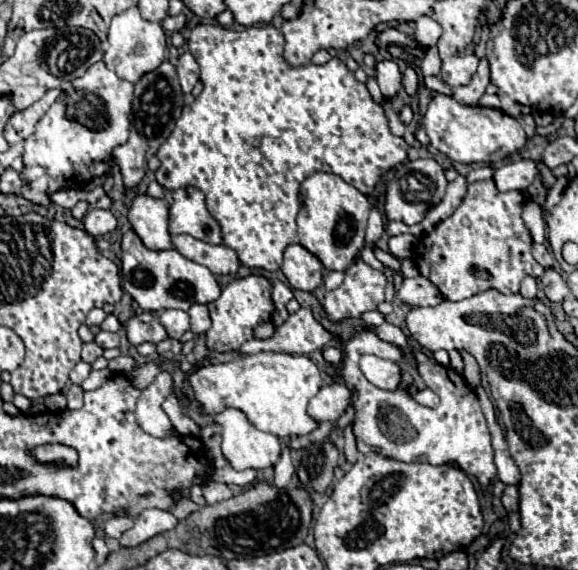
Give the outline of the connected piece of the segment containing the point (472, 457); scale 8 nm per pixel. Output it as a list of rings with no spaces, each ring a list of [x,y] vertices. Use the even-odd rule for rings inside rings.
[[[360,332],[346,342],[344,358],[338,364],[326,362],[326,372],[332,378],[342,378],[348,388],[354,390],[354,436],[358,442],[358,450],[362,454],[378,452],[388,458],[396,458],[402,462],[428,462],[428,464],[444,464],[452,462],[468,476],[476,476],[482,488],[490,488],[490,480],[496,476],[494,466],[494,450],[490,444],[490,432],[480,410],[478,398],[474,390],[466,384],[466,380],[454,372],[450,366],[440,366],[432,362],[422,352],[416,352],[418,372],[422,380],[432,388],[434,394],[440,396],[438,408],[426,408],[412,400],[406,390],[380,390],[366,380],[366,376],[358,368],[358,358],[362,354],[376,354],[384,360],[398,362],[398,348],[380,340],[374,332]]]

